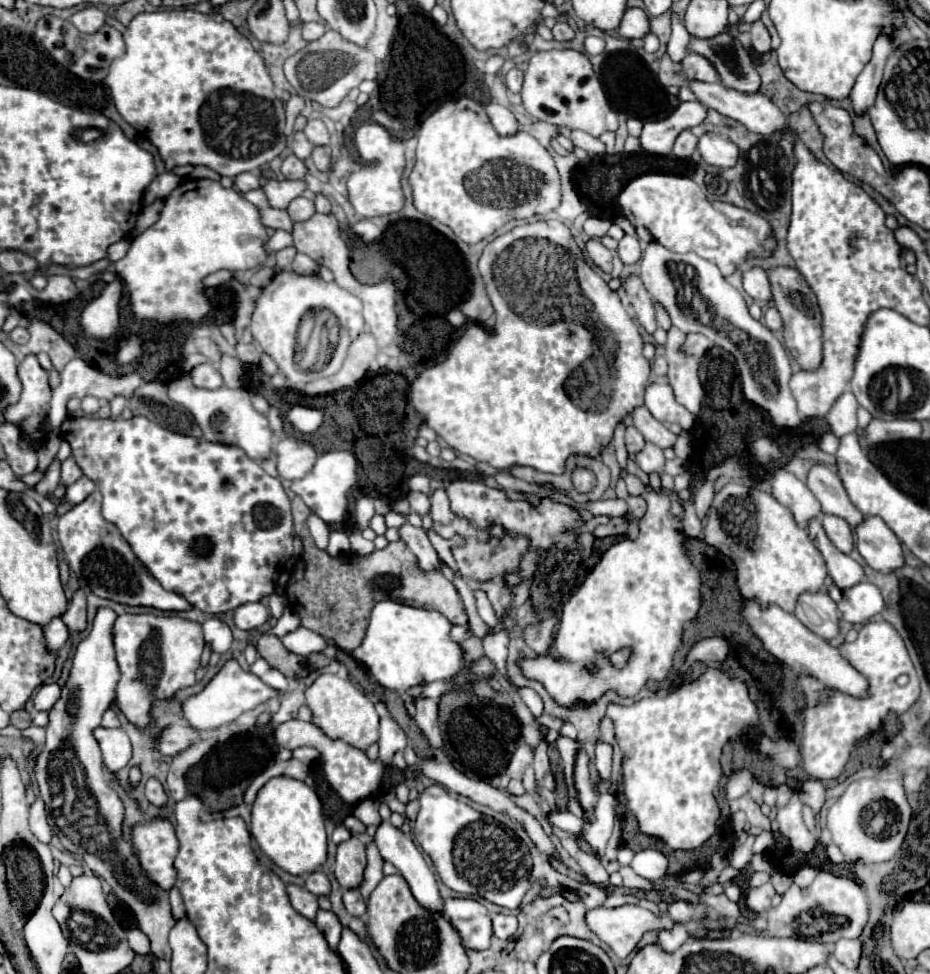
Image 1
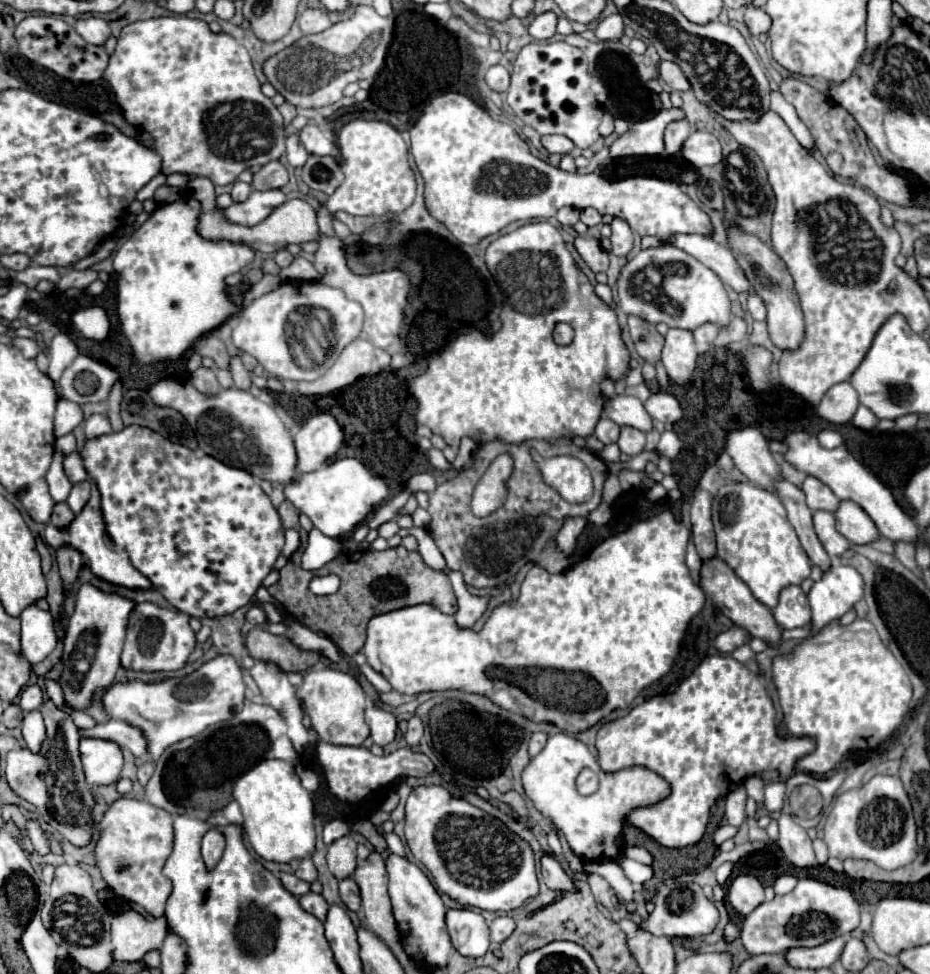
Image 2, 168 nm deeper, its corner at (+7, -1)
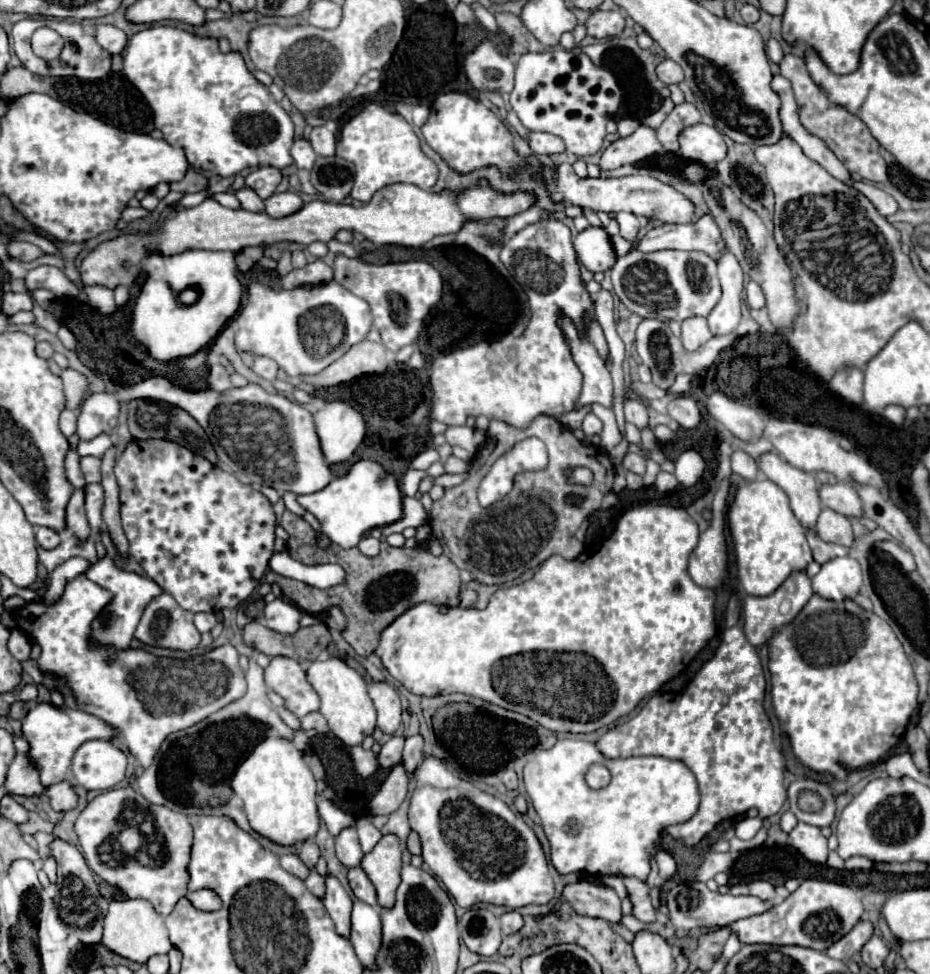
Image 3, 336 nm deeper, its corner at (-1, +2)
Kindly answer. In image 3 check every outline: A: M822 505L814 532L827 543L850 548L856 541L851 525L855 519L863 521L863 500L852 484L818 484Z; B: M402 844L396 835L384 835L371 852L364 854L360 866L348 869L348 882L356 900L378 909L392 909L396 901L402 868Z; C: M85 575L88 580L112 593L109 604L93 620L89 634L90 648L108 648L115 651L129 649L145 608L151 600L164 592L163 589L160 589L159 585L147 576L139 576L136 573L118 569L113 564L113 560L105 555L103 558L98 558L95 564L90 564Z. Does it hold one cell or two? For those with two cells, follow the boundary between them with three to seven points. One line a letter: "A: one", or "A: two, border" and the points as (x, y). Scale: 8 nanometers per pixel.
A: two, border (822, 508), (832, 508), (853, 521)
B: two, border (360, 866), (374, 888), (376, 901), (380, 907)
C: one

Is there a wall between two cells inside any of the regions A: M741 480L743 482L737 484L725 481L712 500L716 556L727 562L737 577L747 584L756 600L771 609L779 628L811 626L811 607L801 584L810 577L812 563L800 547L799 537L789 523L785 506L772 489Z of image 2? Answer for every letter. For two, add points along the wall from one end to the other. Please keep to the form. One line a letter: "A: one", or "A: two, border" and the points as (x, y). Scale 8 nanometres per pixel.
A: two, border (800, 585), (787, 585), (778, 594), (777, 601), (771, 609)

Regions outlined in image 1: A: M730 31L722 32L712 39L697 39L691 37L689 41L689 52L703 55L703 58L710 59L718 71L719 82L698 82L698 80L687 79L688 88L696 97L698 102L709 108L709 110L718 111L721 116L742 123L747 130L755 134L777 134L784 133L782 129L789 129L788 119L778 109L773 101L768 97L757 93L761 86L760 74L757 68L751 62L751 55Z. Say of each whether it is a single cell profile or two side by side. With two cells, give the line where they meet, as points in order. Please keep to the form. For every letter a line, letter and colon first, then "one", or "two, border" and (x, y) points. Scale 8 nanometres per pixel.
A: two, border (718, 82), (728, 89), (745, 93), (757, 93)

